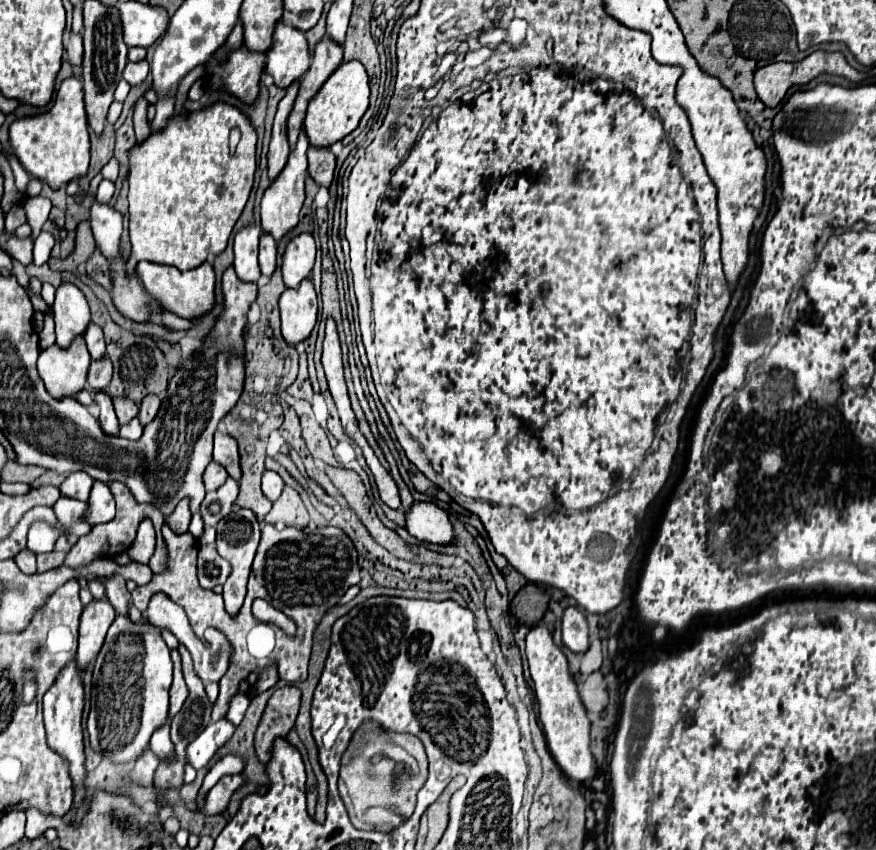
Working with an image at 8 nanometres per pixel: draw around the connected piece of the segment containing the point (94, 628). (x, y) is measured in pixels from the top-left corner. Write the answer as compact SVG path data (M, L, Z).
M93 600L89 606L85 606L79 626L79 650L75 658L81 672L85 672L89 662L97 658L113 620L115 610L107 600Z

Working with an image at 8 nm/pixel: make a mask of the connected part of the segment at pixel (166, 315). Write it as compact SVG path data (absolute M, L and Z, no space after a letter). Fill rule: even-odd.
M163 310L161 313L161 323L172 330L187 330L193 324L167 310Z

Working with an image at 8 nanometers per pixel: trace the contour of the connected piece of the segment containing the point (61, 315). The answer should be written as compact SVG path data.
M61 282L55 296L55 332L57 332L57 344L69 346L71 340L77 334L83 334L89 320L89 302L85 294L71 282Z

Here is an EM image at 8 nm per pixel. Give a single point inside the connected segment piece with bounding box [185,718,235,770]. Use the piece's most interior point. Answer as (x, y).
(202, 749)

